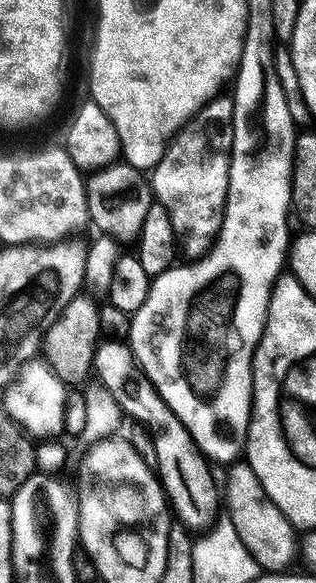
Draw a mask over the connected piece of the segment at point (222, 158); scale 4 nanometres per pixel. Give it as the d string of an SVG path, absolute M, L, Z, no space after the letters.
M219 96L207 104L195 118L190 119L173 138L166 154L158 161L152 177L162 182L161 205L170 214L173 229L186 237L190 250L209 251L224 227L230 192L230 156L234 148L235 103Z

